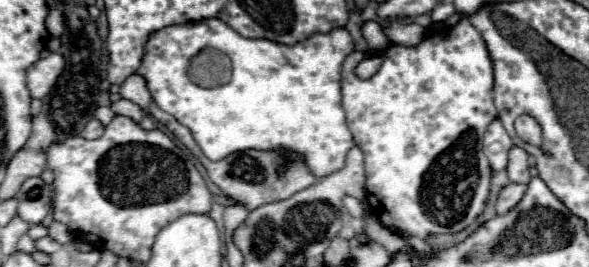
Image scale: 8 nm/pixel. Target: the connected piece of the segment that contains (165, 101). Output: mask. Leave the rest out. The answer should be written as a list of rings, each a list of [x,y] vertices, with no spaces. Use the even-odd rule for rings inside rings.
[[[210,17],[198,23],[186,21],[182,25],[170,25],[162,31],[156,31],[154,37],[150,35],[144,47],[142,65],[136,73],[146,79],[146,87],[154,103],[192,131],[192,137],[210,161],[220,161],[236,151],[246,149],[294,149],[306,157],[306,165],[310,165],[316,177],[324,177],[342,169],[346,153],[354,147],[352,133],[346,125],[340,101],[340,69],[342,61],[352,51],[352,37],[342,27],[336,27],[330,33],[314,33],[302,43],[290,47],[274,43],[270,39],[246,39],[238,35],[232,27],[228,27],[224,21]],[[172,29],[184,29],[186,33],[174,37],[172,43],[166,43],[166,35]],[[206,47],[220,49],[224,55],[230,57],[232,77],[226,85],[198,87],[190,81],[188,63],[196,55],[196,51]]]

